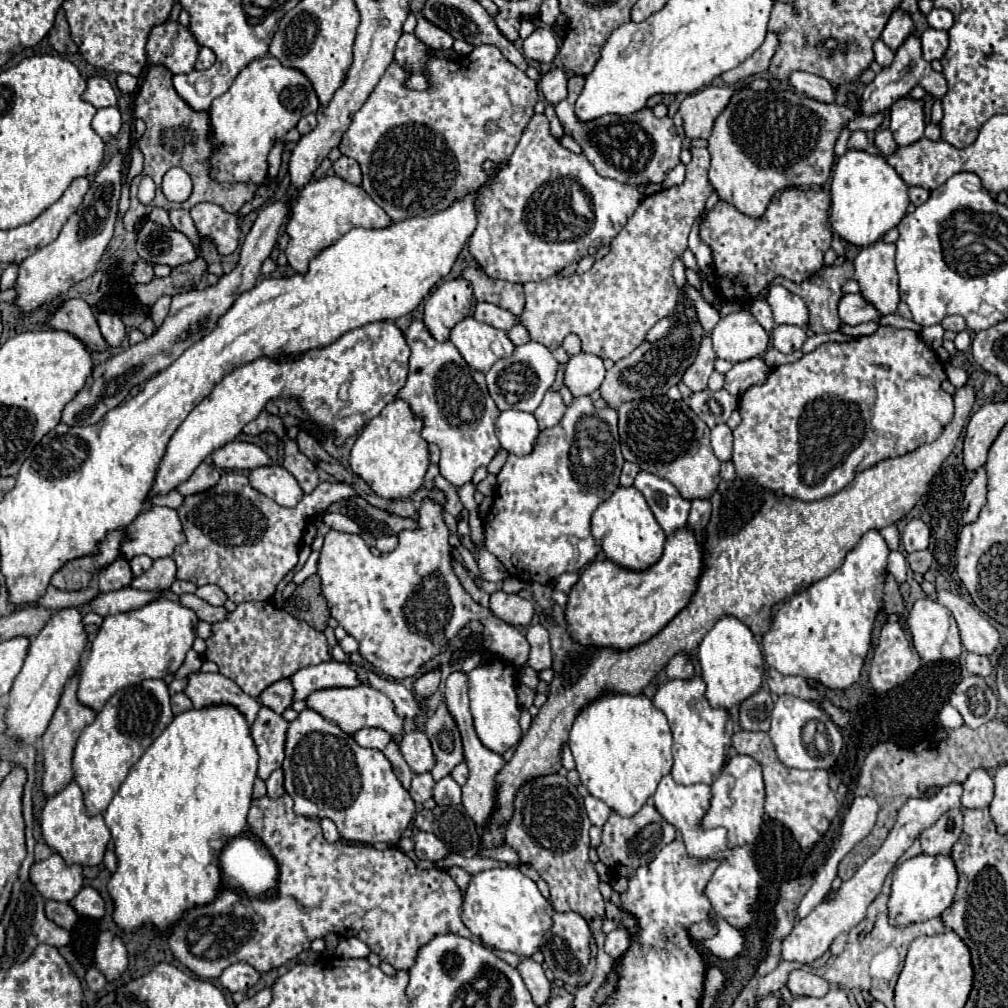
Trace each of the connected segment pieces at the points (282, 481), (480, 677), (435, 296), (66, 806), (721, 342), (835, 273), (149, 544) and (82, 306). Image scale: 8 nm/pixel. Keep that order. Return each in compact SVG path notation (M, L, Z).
M279 464L275 466L265 466L265 468L255 468L249 472L249 484L265 494L267 498L275 500L281 506L297 506L299 500L303 498L303 492L297 484L297 480Z
M491 660L469 672L469 700L477 736L489 750L499 754L503 754L521 740L521 728L519 728L521 708L517 702L515 686L517 686L517 670L513 664L505 660Z
M455 278L443 282L425 302L425 324L431 336L439 342L449 338L451 328L469 316L473 288L467 280Z
M71 780L61 792L47 798L47 804L41 814L41 830L43 840L47 846L57 850L67 864L81 864L81 866L95 866L103 860L107 842L111 840L109 828L103 822L103 816L89 816L83 804L81 788L75 780Z
M749 310L721 316L711 332L713 350L717 358L729 362L743 362L763 356L769 346L769 334L749 314Z
M845 260L841 266L823 266L815 276L807 278L799 286L789 280L775 278L769 288L779 284L793 294L799 294L809 308L809 328L815 334L827 334L837 330L837 304L843 298L841 288L851 278L853 262Z
M149 506L145 508L125 530L125 540L121 542L121 556L131 560L145 554L153 560L171 556L177 544L185 542L177 510Z
M81 298L61 302L57 310L51 312L51 316L47 318L47 326L75 334L79 340L87 344L89 350L105 350L107 346L99 332L91 306Z

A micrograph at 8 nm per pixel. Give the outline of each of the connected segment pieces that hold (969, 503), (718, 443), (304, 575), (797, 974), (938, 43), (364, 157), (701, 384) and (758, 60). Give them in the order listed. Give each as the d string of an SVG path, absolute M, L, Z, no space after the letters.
M981 468L981 470L977 470L975 478L965 488L963 520L975 522L979 516L979 510L985 506L985 502L987 502L987 474L985 474L985 468Z
M717 424L711 430L711 446L715 456L725 462L731 460L731 452L733 452L733 436L731 436L731 428L727 424Z
M313 550L309 560L305 562L305 566L295 574L295 582L305 582L311 574L317 572L317 562L319 562L319 550Z
M793 970L789 974L787 988L791 990L793 996L815 996L823 998L829 992L829 982L821 978L819 974L813 974L809 970Z
M929 28L921 34L921 46L923 46L923 58L927 62L939 60L949 48L949 34L945 30Z
M477 46L469 56L465 58L459 58L459 60L447 60L447 58L431 58L431 62L427 64L427 74L431 78L431 84L433 88L425 90L425 92L417 92L417 90L407 90L403 86L405 82L405 70L399 66L399 64L391 64L383 78L379 80L379 84L375 86L375 90L369 94L369 98L365 100L365 104L361 106L361 110L353 116L353 122L349 126L349 130L343 134L343 140L339 144L339 150L341 154L349 156L349 158L355 158L363 170L363 190L391 216L393 222L399 222L399 220L405 220L405 218L411 218L411 216L429 216L433 212L439 212L443 208L447 208L453 200L457 200L459 196L475 190L477 186L481 186L481 182L485 182L485 174L481 170L481 164L485 160L495 160L495 162L501 162L501 160L507 160L513 150L517 148L517 142L525 130L525 126L529 124L529 120L533 118L533 106L535 102L539 100L539 92L537 92L537 82L527 78L525 72L521 72L519 68L515 68L495 46Z
M703 338L705 342L701 342L701 350L697 356L697 362L687 370L683 382L695 392L701 388L707 388L707 378L713 372L713 362L715 362L715 354L711 352L711 340Z
M767 32L765 42L761 44L761 48L757 48L745 62L741 62L737 68L721 74L721 80L727 84L735 84L739 80L745 80L751 74L759 74L765 72L769 68L769 62L773 58L773 54L777 52L777 32Z

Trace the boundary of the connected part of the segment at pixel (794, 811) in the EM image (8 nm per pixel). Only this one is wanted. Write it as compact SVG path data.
M739 730L733 734L731 746L737 754L751 756L757 760L763 768L763 780L765 780L765 814L783 826L787 826L793 834L793 838L799 842L801 848L813 846L819 840L819 834L825 834L831 820L833 820L833 804L837 804L837 813L840 804L835 800L835 792L829 788L827 770L793 770L787 768L775 754L773 742L767 732L743 732Z

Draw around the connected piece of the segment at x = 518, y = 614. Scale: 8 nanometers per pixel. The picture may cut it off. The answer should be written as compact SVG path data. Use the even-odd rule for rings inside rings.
M503 590L491 594L491 612L511 626L529 626L533 618L533 605L519 594L507 594Z

